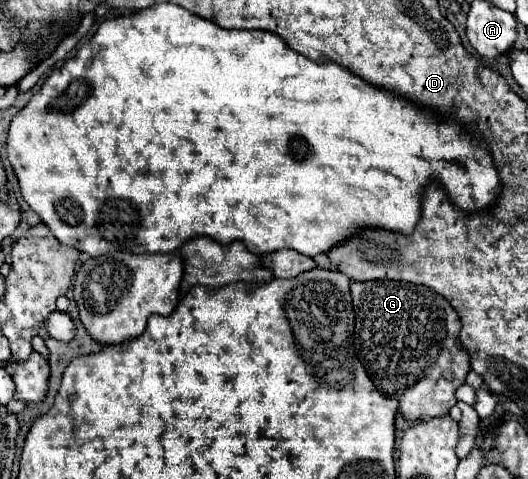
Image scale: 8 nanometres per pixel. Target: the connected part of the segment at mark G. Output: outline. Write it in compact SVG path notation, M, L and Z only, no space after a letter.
M365 281L365 283L351 283L351 297L353 297L353 309L355 309L355 349L357 349L357 357L363 363L367 375L371 377L371 381L375 383L375 387L379 389L379 393L383 393L385 397L397 399L399 401L399 411L403 413L405 419L409 421L417 421L419 417L443 417L449 413L449 409L457 403L455 399L455 391L457 387L461 387L465 383L465 375L471 371L469 367L469 355L463 349L463 345L459 343L457 335L461 331L461 323L457 313L453 311L453 307L435 291L421 287L421 285L413 285L413 283L403 283L403 281Z

